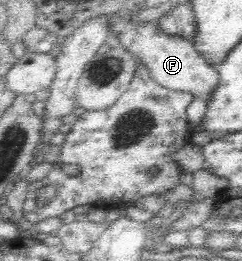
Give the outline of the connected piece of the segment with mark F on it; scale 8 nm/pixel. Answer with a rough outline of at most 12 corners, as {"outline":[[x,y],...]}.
{"outline":[[112,17],[113,31],[163,88],[206,103],[219,86],[185,38]]}

